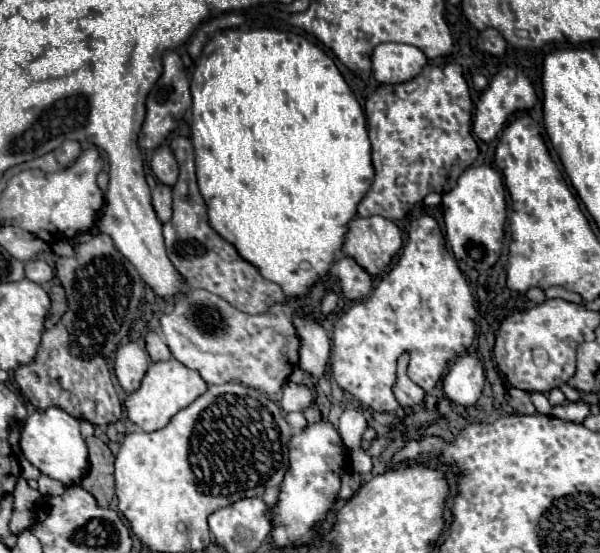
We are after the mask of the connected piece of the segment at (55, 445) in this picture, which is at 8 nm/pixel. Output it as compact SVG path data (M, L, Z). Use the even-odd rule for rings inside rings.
M48 407L26 417L24 429L20 433L20 449L24 457L36 469L40 469L42 475L48 475L64 485L78 485L90 467L88 445L80 433L80 421L58 407Z

